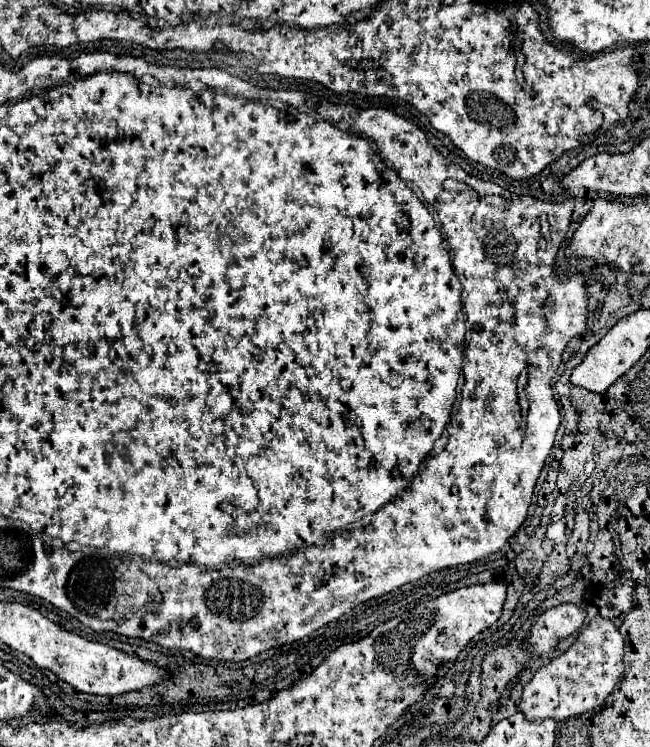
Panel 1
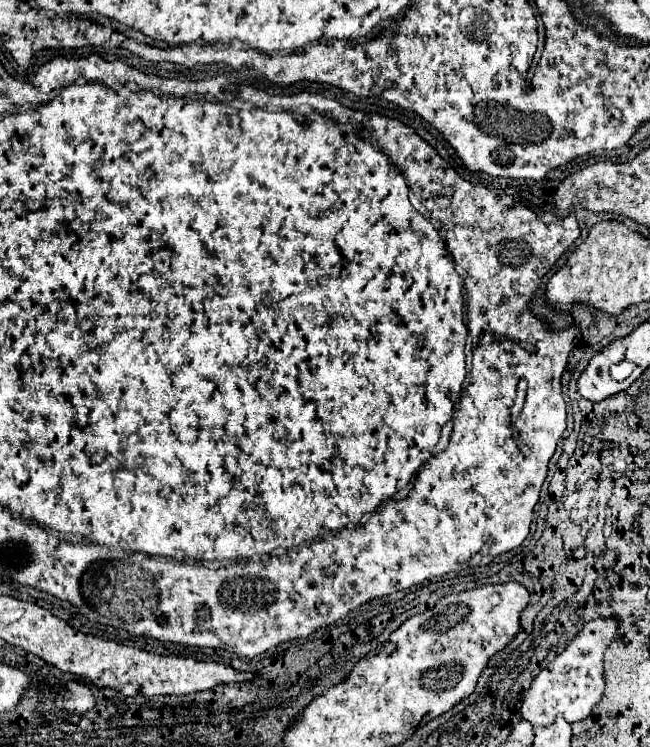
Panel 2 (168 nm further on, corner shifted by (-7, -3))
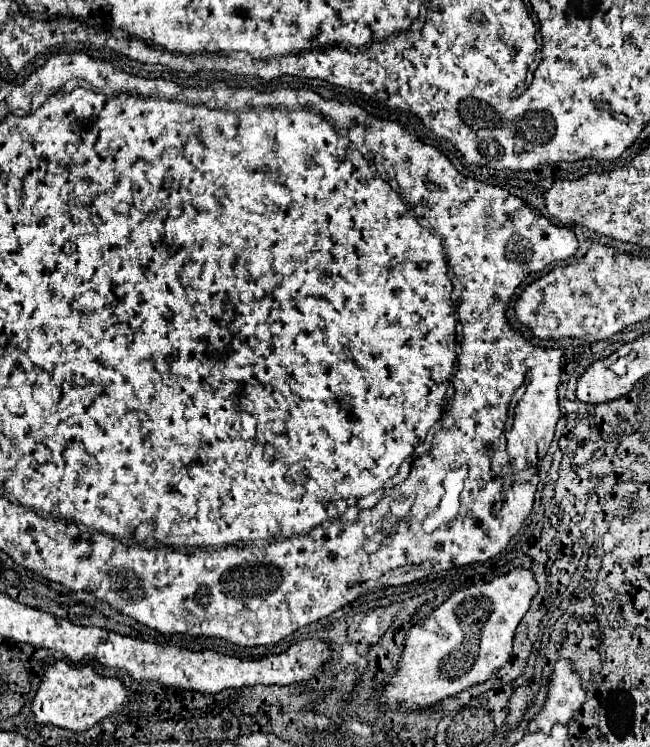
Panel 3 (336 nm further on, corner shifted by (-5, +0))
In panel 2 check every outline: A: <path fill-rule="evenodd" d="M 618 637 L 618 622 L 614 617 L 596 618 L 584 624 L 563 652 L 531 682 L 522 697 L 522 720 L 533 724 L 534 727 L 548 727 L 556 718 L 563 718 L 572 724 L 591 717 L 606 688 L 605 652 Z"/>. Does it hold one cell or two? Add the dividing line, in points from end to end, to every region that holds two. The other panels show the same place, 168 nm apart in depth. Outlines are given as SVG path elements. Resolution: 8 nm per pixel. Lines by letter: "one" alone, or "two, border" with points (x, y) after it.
A: one

